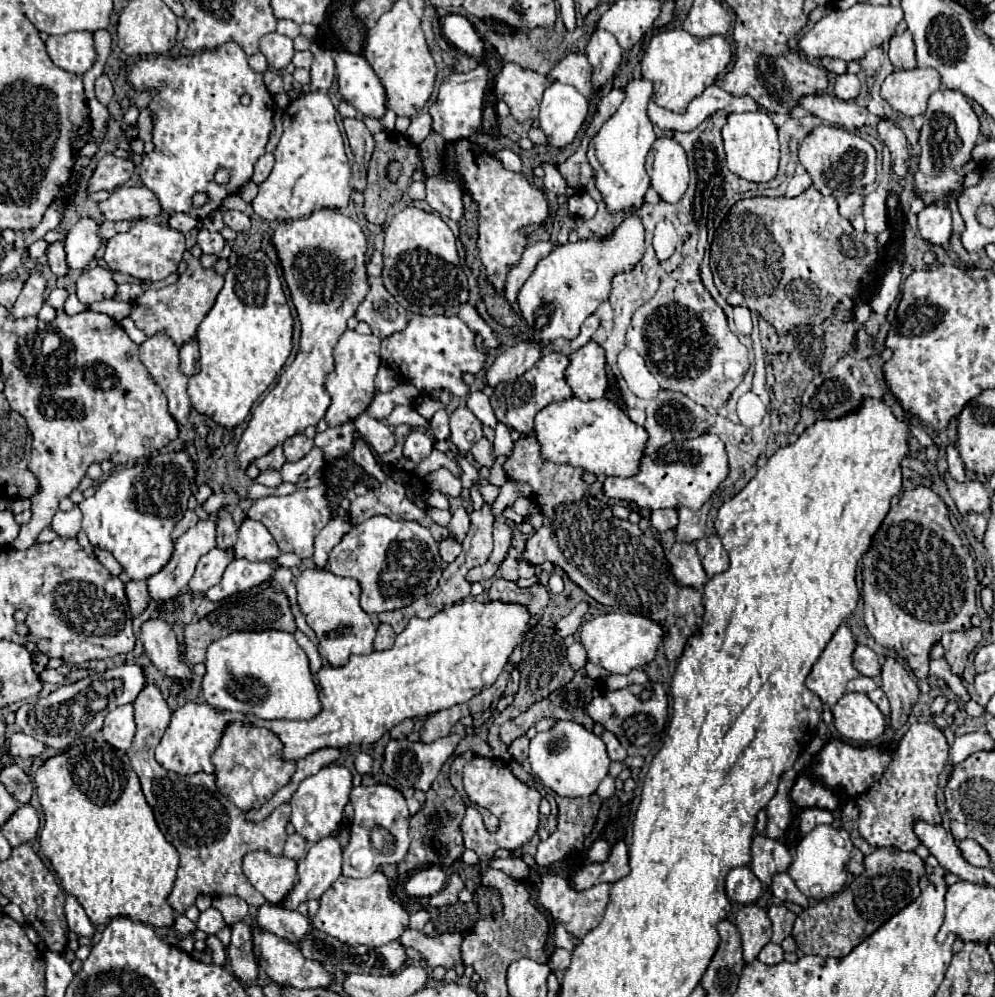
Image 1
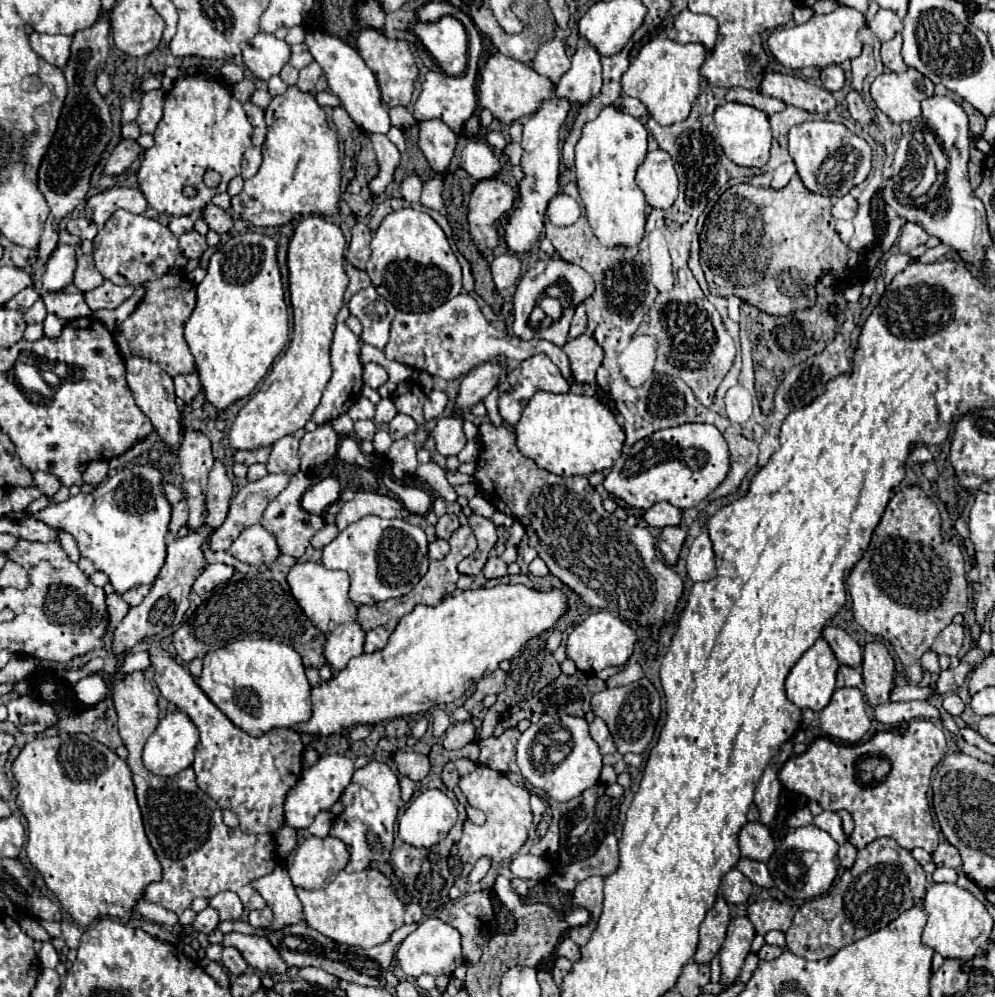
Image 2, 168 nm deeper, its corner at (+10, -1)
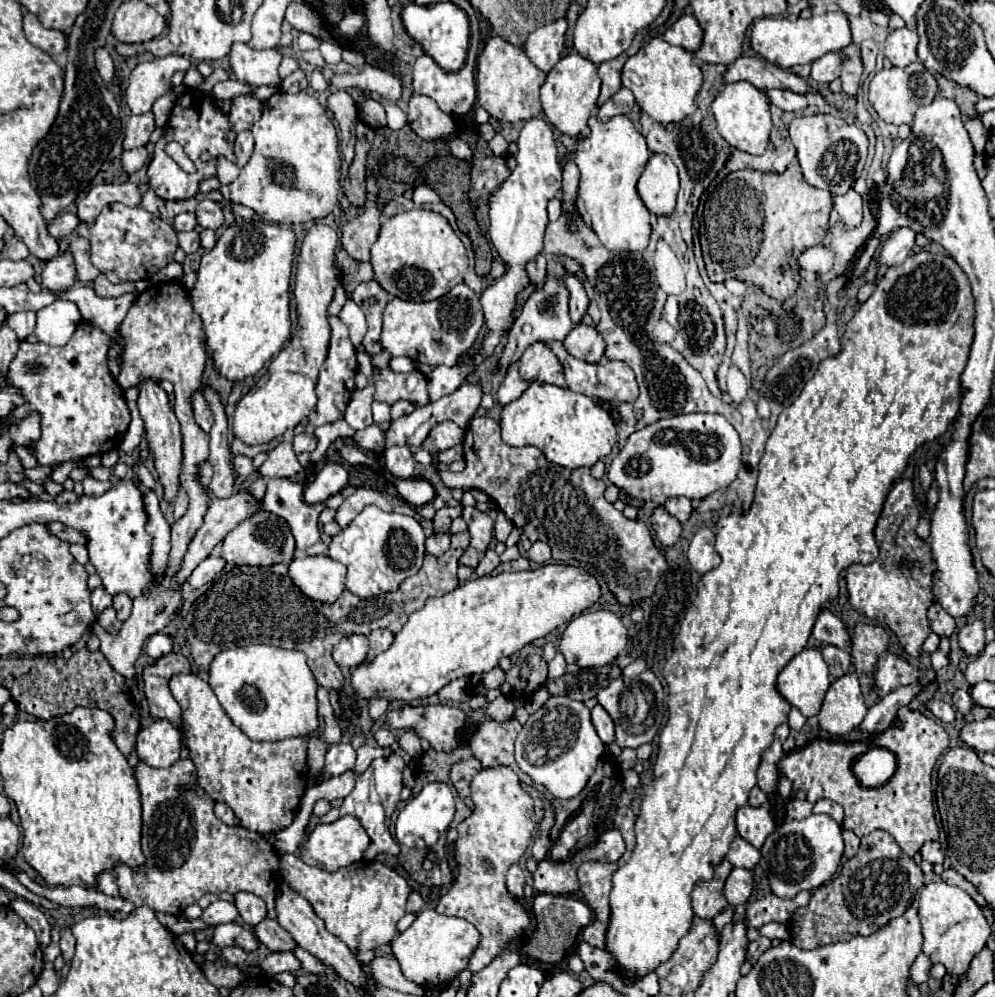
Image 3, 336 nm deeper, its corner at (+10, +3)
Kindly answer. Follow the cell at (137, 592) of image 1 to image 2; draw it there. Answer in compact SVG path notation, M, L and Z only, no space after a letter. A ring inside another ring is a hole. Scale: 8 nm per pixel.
M111 593L107 595L107 611L109 611L109 629L115 629L121 623L121 619L127 615L129 605L121 599L121 595Z

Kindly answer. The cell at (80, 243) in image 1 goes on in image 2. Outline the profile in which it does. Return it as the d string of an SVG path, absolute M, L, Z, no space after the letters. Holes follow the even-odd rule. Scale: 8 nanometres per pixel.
M59 245L47 259L45 275L41 277L43 289L61 291L73 283L75 273L75 249L71 245Z

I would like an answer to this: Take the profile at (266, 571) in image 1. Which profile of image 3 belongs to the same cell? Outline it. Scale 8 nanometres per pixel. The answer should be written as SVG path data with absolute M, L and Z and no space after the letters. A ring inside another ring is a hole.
M209 555L205 561L201 561L197 565L197 569L191 573L191 577L187 579L187 583L193 587L193 589L199 589L207 583L213 583L213 579L223 571L225 567L225 559L223 557L215 557L215 555Z

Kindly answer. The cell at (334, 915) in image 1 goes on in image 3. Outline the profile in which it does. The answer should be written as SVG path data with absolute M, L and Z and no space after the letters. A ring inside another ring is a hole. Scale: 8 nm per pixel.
M281 855L281 877L287 881L297 893L301 893L315 913L323 919L325 929L339 937L351 951L365 951L365 949L379 949L381 945L391 943L397 937L397 921L405 915L405 901L411 893L407 881L395 873L393 869L385 867L379 861L359 861L349 867L343 867L335 873L327 873L319 867L305 865L297 855Z

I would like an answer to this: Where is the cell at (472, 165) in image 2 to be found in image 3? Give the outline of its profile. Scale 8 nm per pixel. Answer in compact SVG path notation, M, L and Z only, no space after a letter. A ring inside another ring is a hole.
M451 137L451 153L455 157L459 157L461 161L471 161L473 159L473 149L465 141L461 141L457 137Z

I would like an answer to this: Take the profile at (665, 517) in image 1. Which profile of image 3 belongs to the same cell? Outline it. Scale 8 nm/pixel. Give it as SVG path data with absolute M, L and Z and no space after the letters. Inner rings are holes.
M673 497L673 499L667 499L663 507L665 507L665 511L667 511L669 515L677 517L681 523L685 523L685 521L689 519L691 511L693 511L691 501L689 501L687 497Z

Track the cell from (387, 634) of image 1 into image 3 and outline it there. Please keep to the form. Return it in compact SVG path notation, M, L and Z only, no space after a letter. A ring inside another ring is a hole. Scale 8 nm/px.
M375 629L375 631L371 631L369 633L369 653L367 653L367 659L373 659L379 653L387 651L391 643L393 643L393 633L389 629Z

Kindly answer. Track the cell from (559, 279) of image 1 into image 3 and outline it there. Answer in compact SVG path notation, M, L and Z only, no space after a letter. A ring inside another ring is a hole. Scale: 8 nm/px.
M547 275L545 283L539 285L531 293L531 297L525 301L525 305L523 305L521 313L517 315L513 327L509 329L509 339L507 339L507 345L505 345L505 351L501 355L499 365L507 369L511 363L515 363L523 355L523 351L531 343L535 343L535 341L547 343L553 339L563 341L571 329L573 329L573 323L569 319L569 289L565 287L563 279L559 279L555 275Z

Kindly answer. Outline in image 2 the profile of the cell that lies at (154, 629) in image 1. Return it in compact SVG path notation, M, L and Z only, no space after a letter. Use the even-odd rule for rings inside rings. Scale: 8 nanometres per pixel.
M163 649L151 651L151 665L155 669L155 683L161 695L179 711L187 713L193 725L199 729L199 743L195 747L195 761L191 765L197 775L197 785L223 809L231 809L237 815L241 831L249 835L275 835L285 823L285 797L291 787L297 785L303 773L301 759L305 745L301 735L293 729L273 729L263 737L251 737L233 725L195 683L193 675L175 659L167 657Z

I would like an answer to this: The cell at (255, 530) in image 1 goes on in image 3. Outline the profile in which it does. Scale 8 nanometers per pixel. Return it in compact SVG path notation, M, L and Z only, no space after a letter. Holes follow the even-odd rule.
M257 509L251 517L239 523L229 535L223 539L223 559L235 565L275 565L275 563L289 563L293 559L295 539L289 531L289 525L263 509Z

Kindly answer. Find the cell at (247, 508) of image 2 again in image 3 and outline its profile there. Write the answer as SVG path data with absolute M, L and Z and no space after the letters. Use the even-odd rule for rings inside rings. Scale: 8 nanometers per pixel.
M263 477L255 479L255 481L247 487L247 493L253 495L253 501L255 501L255 503L261 503L261 499L265 497L265 491L267 491L267 485L265 485L265 479L263 479Z

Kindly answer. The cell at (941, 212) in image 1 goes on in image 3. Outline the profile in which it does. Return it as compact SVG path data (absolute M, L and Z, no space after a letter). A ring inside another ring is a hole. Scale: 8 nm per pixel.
M901 227L893 231L879 249L881 265L887 265L887 267L901 265L909 257L909 253L915 249L915 235L917 233L909 231L909 227Z

